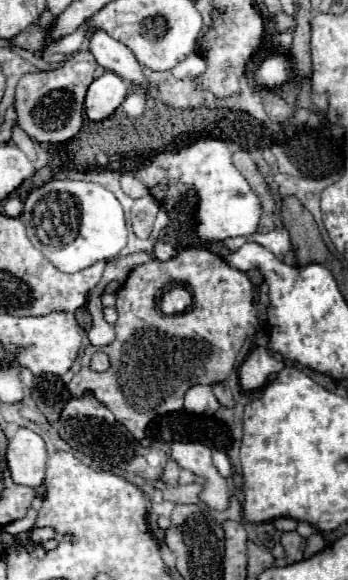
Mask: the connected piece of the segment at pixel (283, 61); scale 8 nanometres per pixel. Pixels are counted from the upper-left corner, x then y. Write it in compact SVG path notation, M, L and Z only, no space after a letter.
M272 55L270 59L262 61L260 65L250 63L246 67L246 73L252 73L256 83L268 85L268 87L280 87L286 83L292 75L292 61L286 55Z

